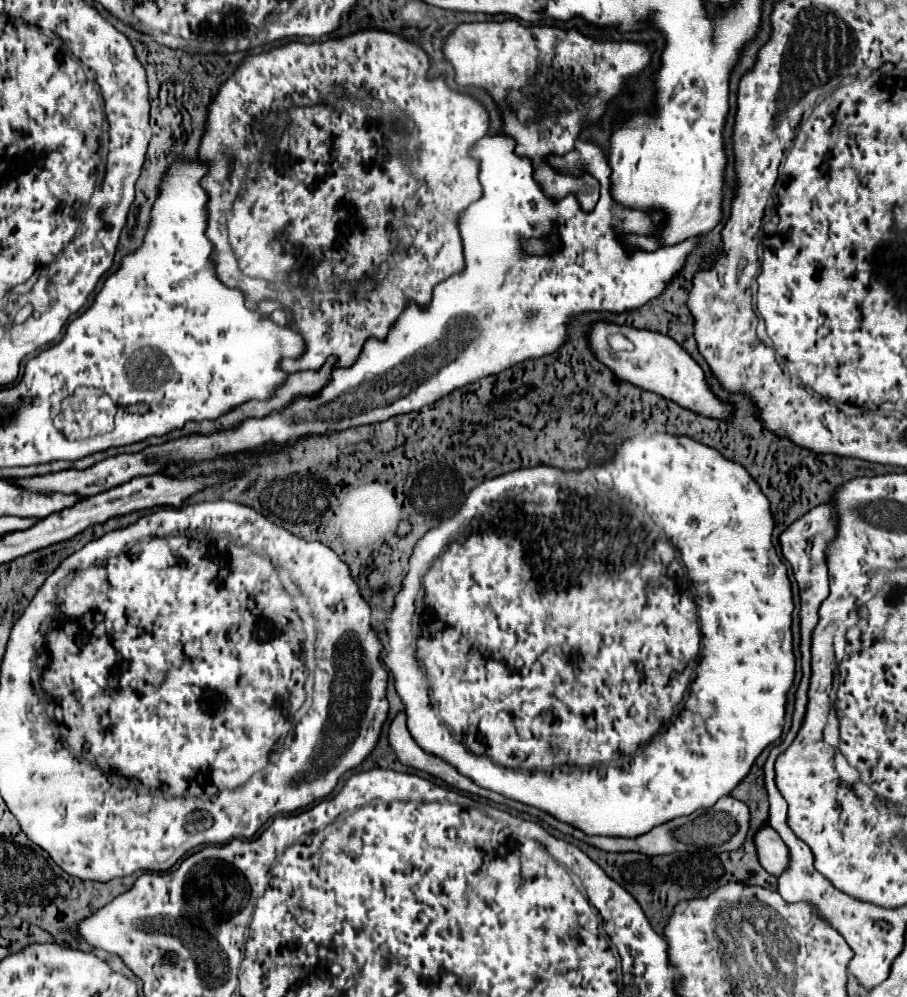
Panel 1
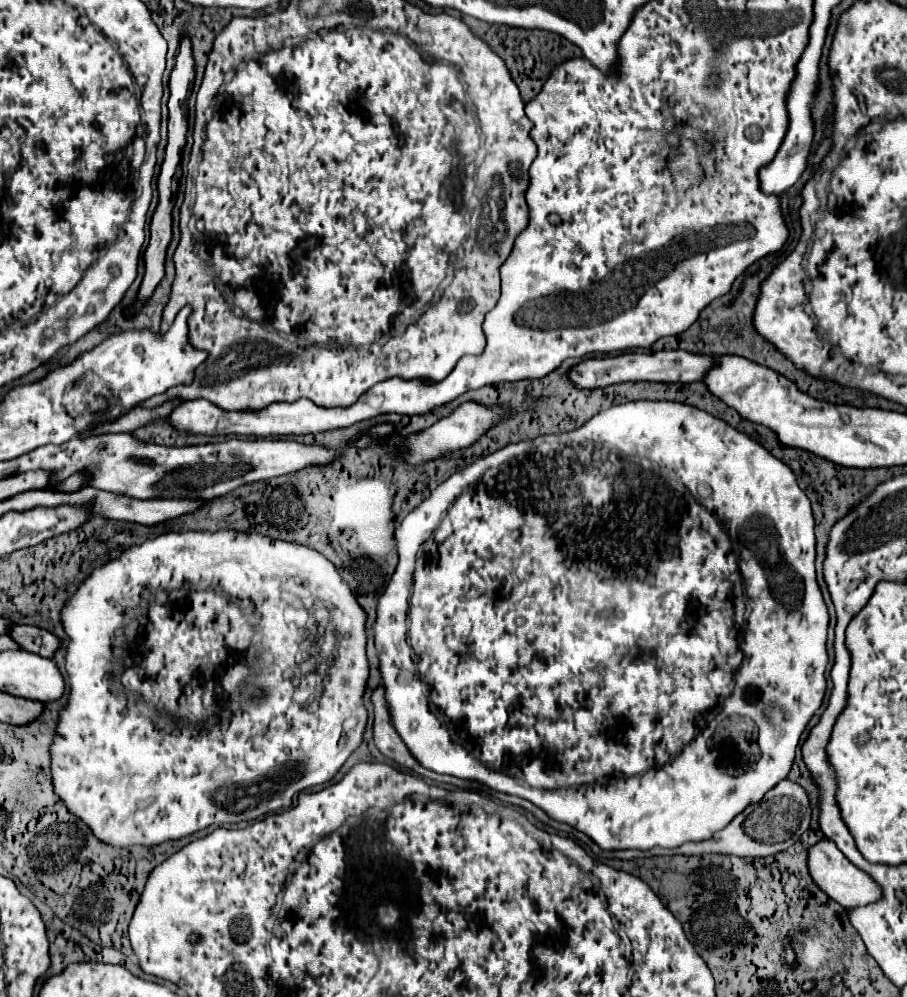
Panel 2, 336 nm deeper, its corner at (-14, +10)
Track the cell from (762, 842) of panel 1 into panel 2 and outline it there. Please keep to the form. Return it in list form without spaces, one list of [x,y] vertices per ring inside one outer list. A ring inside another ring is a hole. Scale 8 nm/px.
[[[820,840],[812,850],[808,852],[808,868],[812,870],[814,882],[836,902],[840,902],[844,908],[852,910],[858,906],[868,906],[872,902],[878,902],[882,898],[882,888],[872,882],[874,878],[866,874],[864,870],[856,868],[836,846],[832,846],[832,840]]]

